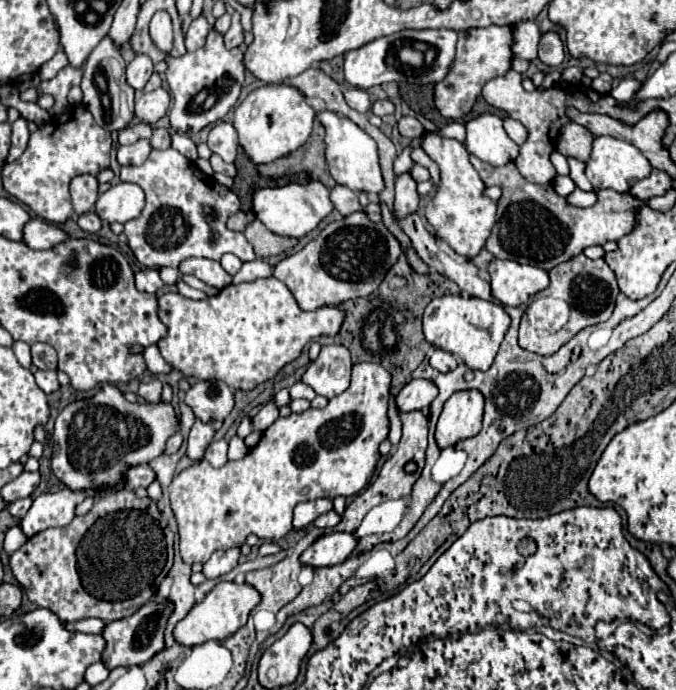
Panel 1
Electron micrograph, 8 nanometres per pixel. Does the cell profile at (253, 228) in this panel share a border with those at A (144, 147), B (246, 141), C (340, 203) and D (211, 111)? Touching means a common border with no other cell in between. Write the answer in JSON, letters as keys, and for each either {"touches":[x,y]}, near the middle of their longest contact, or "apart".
{"A":"apart","B":"apart","C":"apart","D":"apart"}

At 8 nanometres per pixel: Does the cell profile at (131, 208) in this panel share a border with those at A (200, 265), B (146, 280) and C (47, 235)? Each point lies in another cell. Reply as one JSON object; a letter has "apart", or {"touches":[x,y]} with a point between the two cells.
{"A":"apart","B":"apart","C":"apart"}

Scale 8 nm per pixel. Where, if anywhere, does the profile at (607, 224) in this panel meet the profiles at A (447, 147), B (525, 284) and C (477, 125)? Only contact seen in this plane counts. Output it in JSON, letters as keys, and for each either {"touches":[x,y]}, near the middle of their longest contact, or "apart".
{"A":{"touches":[476,171]},"B":{"touches":[522,263]},"C":{"touches":[488,162]}}

